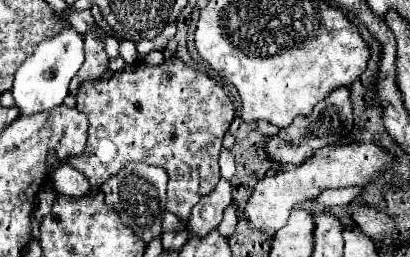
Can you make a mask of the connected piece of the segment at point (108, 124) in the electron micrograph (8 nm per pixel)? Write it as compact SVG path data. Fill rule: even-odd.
M166 58L158 66L134 62L132 70L120 70L108 80L92 80L82 84L78 88L76 98L76 108L84 112L90 120L88 148L82 156L74 156L74 160L68 160L68 164L90 180L92 190L100 190L102 182L114 176L114 172L118 172L122 164L160 164L168 172L166 210L178 216L182 222L186 222L190 218L190 210L198 204L198 200L210 194L218 184L218 156L222 150L222 138L234 120L234 104L230 102L224 88L208 74L196 72L194 68L186 66L180 58Z

